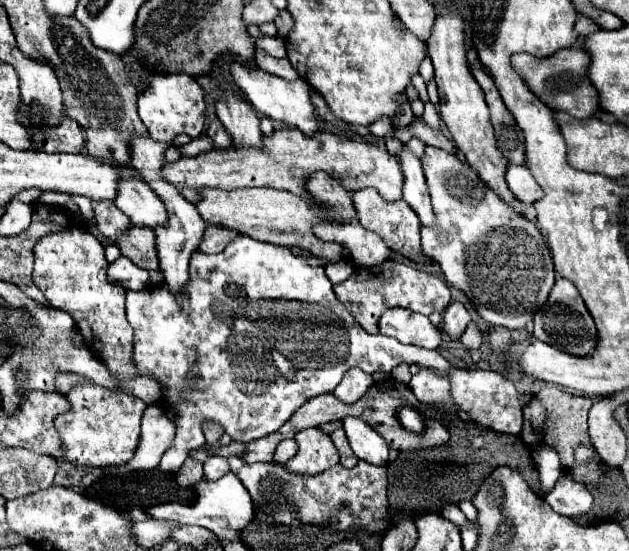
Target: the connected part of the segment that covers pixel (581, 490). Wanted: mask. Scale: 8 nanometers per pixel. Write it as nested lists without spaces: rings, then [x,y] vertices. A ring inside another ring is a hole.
[[[565,475],[557,481],[555,489],[547,495],[547,503],[557,511],[559,515],[567,517],[579,517],[593,509],[593,495],[587,491],[585,485],[567,479]]]

